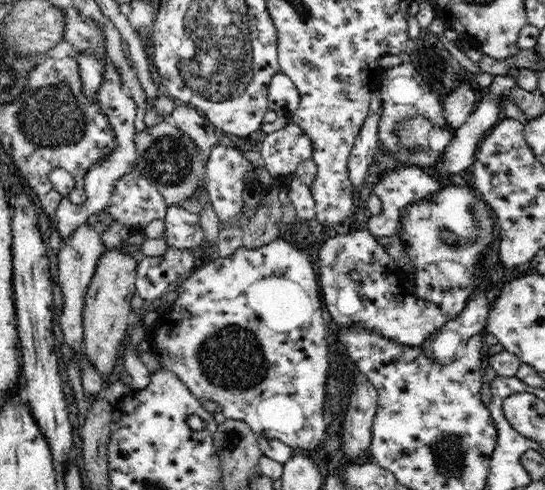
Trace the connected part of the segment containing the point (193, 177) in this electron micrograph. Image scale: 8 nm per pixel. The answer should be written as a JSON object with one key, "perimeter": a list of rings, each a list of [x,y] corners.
{"perimeter":[[[164,120],[160,124],[146,127],[135,136],[135,144],[138,152],[136,168],[154,185],[163,196],[167,206],[181,206],[187,198],[198,197],[202,203],[201,225],[203,228],[203,242],[216,244],[218,242],[219,218],[214,209],[208,203],[206,193],[205,162],[206,155],[200,154],[198,147],[192,143],[192,139],[178,130],[170,120]]]}

